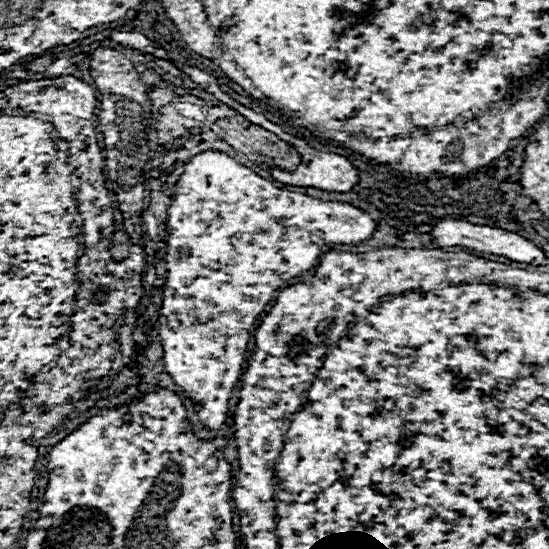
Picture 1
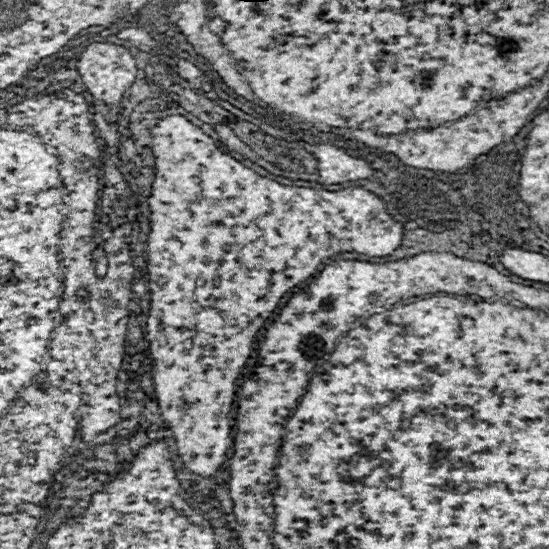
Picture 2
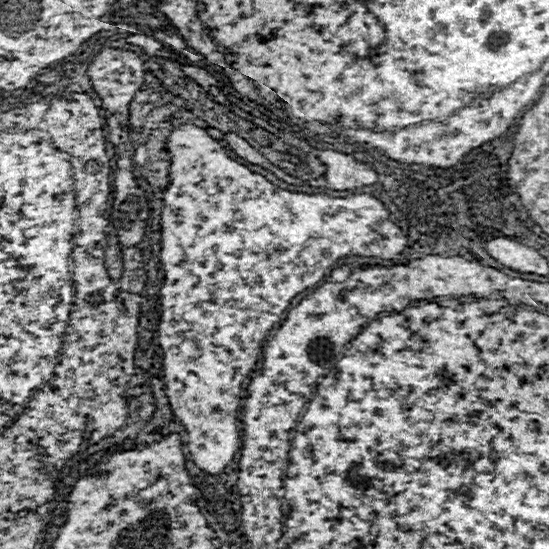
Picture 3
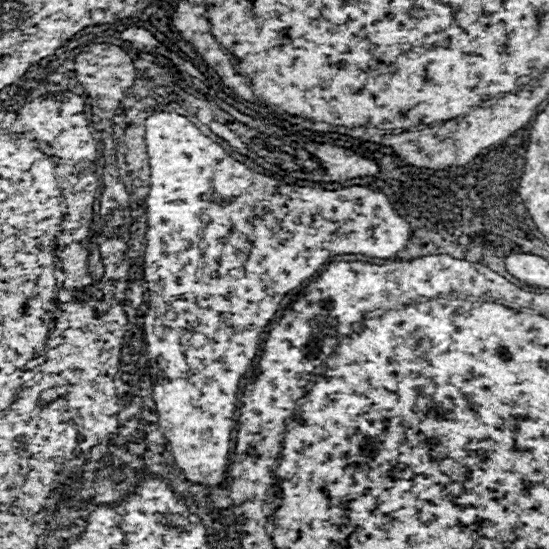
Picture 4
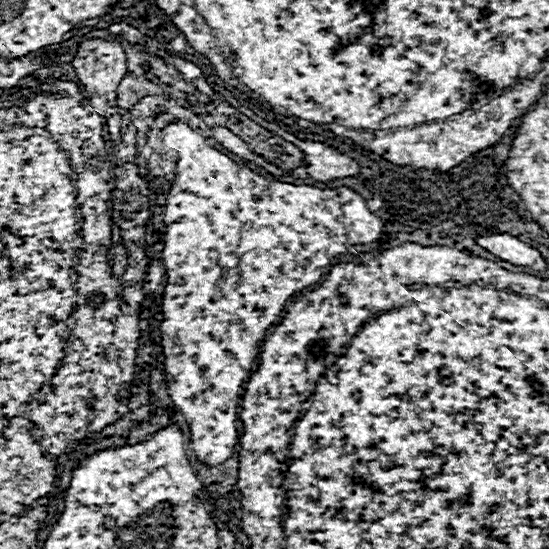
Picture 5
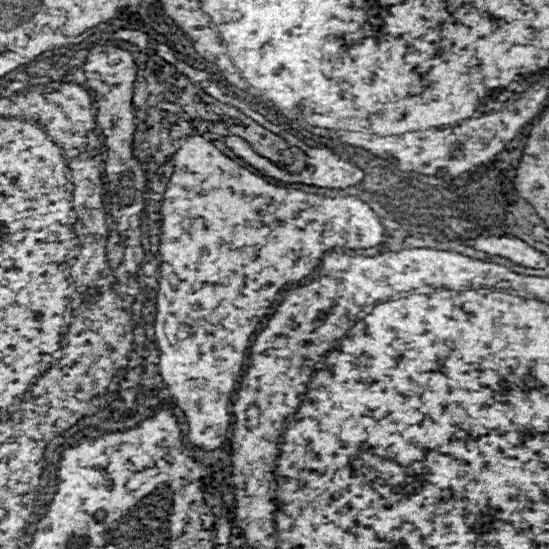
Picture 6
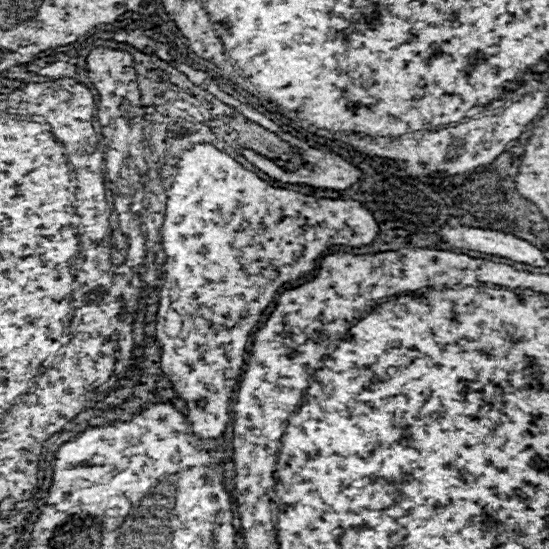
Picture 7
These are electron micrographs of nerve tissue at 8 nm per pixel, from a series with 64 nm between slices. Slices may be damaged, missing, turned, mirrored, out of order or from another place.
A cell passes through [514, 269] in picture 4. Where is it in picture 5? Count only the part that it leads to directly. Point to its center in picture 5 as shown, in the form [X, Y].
[505, 247]

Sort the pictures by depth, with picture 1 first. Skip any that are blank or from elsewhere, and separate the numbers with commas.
1, 7, 6, 5, 3, 2, 4

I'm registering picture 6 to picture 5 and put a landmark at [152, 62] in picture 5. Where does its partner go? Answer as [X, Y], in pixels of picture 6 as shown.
[160, 67]

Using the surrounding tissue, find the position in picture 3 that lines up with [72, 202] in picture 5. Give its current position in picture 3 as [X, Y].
[73, 202]

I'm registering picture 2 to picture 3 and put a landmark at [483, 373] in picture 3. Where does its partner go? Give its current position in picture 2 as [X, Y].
[474, 368]

